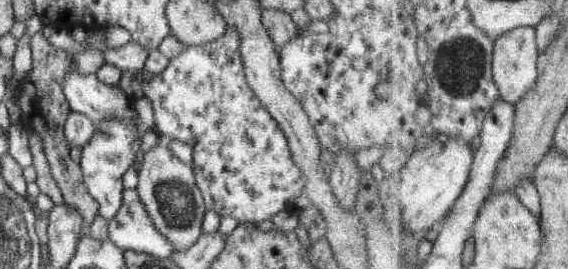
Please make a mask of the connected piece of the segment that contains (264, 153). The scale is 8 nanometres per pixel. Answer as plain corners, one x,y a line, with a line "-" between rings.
227,27
218,39
202,47
185,48
179,55
171,55
166,69
152,74
149,82
141,82
141,88
152,103
156,129
163,141
174,139
192,147
193,172
207,209
216,211
220,217
231,215
240,225
253,223
258,226
260,221
271,220
278,211
297,213
288,199
304,195
305,179
292,159
278,122
247,84
240,57
239,35

